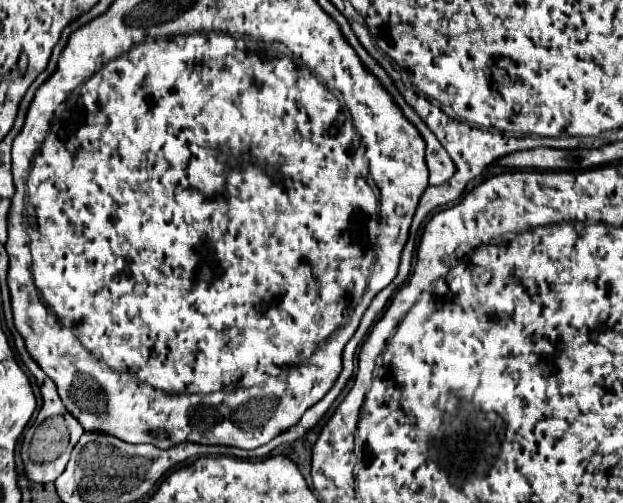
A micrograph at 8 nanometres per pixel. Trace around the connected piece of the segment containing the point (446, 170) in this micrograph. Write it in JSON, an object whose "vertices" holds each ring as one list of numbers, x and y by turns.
{"vertices":[[440,147,440,185,442,185,444,181,448,181,448,179,454,175,454,171,456,171,454,161,452,161,450,155,446,153,446,149]]}

